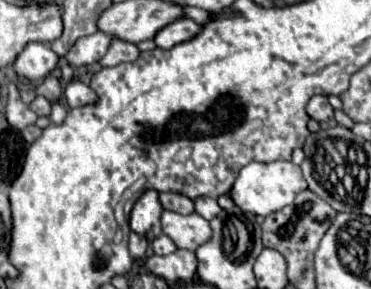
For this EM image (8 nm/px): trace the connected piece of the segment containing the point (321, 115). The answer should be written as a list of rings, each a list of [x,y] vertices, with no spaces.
[[[312,96],[310,102],[308,102],[308,106],[306,106],[306,112],[316,122],[326,122],[326,120],[330,120],[334,116],[334,110],[328,104],[326,96]]]

